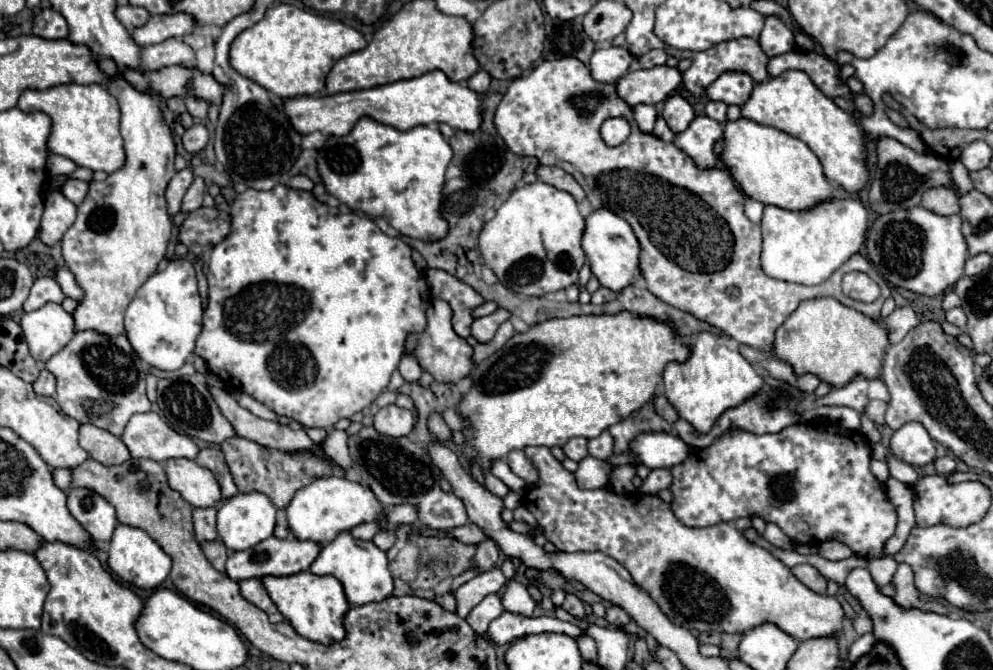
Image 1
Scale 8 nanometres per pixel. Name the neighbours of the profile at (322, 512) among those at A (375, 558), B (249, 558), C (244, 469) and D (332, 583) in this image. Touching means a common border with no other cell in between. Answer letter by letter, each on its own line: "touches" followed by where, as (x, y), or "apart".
A: touches (335, 537)
B: touches (306, 540)
C: touches (308, 484)
D: apart

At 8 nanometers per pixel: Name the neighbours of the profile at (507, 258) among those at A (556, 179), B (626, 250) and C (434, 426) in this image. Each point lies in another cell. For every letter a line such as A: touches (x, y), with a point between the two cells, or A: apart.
A: touches (561, 190)
B: touches (581, 239)
C: apart

